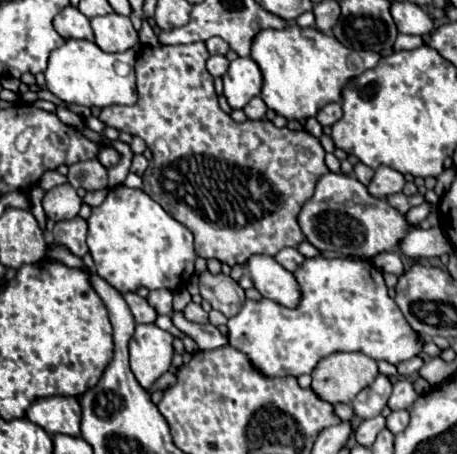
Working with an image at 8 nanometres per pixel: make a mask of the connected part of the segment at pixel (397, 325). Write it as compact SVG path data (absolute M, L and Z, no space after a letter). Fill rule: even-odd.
M305 258L305 262L299 266L299 268L293 273L298 284L299 290L301 290L301 300L295 308L283 308L281 304L275 304L273 300L267 300L267 298L261 298L261 300L245 300L241 310L229 318L227 322L227 328L229 328L229 334L227 334L227 340L229 340L229 346L233 346L235 350L243 352L249 360L251 360L251 366L259 372L263 372L263 376L267 378L277 378L277 376L301 376L301 374L311 374L315 364L333 354L333 352L363 352L375 360L387 360L391 364L399 364L403 360L411 360L413 356L417 356L421 350L423 350L423 342L419 340L417 332L407 324L407 320L403 318L403 314L399 312L397 304L393 298L389 298L387 294L387 286L385 286L385 280L383 280L383 272L377 270L373 264L369 262L357 262L357 260L349 260L349 258Z

